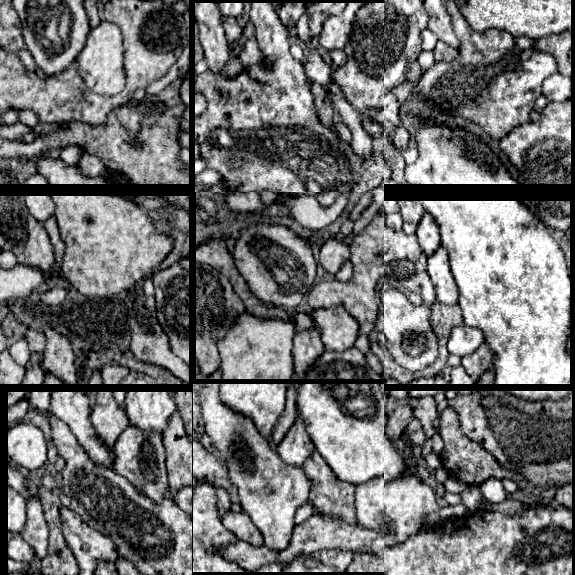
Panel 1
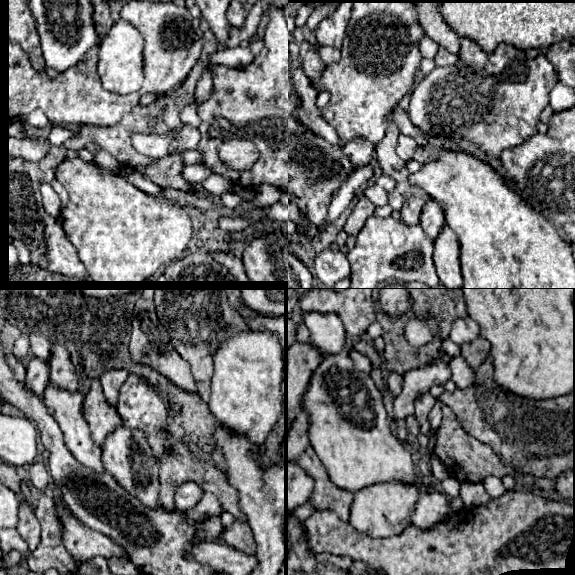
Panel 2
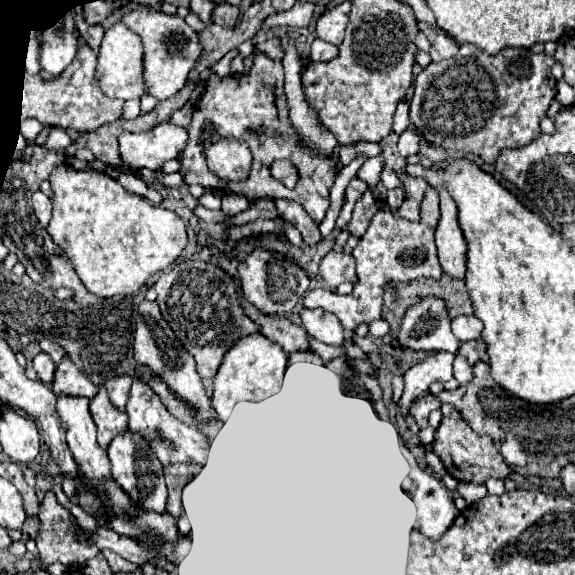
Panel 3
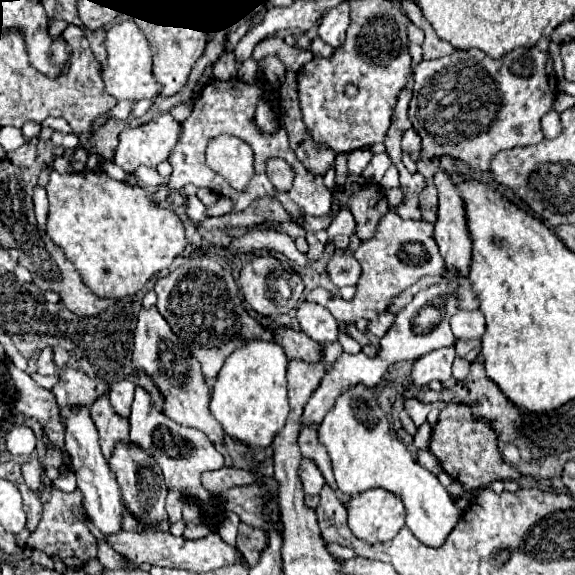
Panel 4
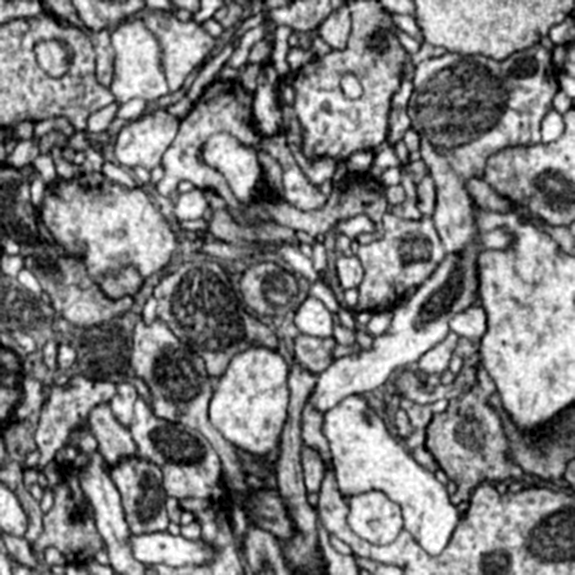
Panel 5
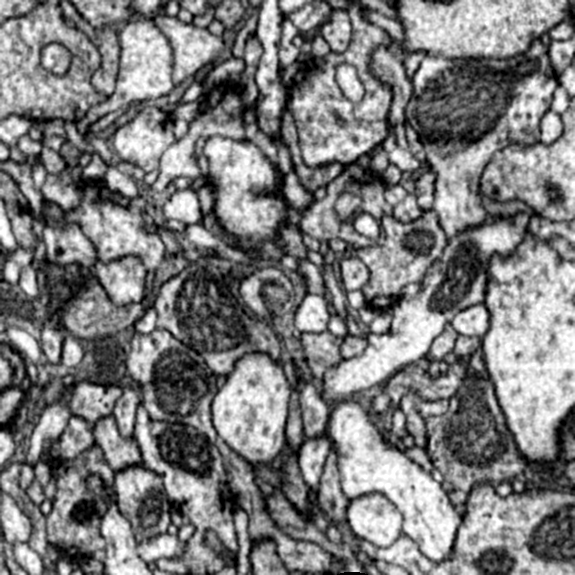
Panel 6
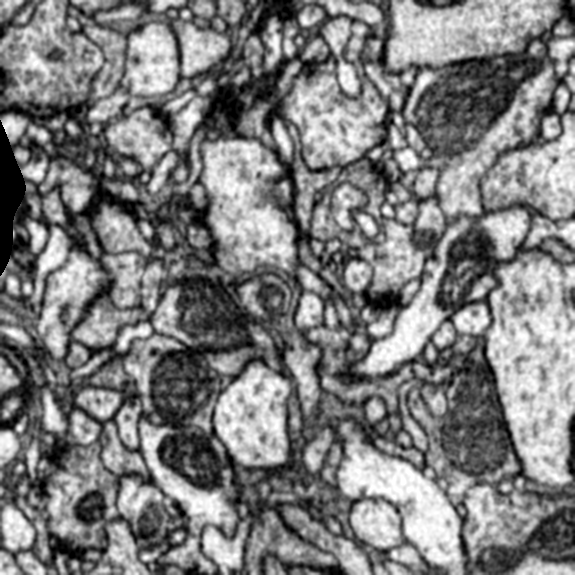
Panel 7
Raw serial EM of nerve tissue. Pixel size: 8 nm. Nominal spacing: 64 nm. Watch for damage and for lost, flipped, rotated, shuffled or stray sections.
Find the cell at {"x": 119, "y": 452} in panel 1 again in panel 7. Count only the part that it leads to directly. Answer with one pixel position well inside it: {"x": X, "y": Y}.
{"x": 143, "y": 507}

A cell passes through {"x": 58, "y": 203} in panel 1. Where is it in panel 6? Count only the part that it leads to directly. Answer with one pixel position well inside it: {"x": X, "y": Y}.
{"x": 116, "y": 224}

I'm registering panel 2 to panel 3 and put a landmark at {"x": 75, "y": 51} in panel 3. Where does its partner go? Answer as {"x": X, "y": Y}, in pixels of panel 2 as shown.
{"x": 83, "y": 44}

